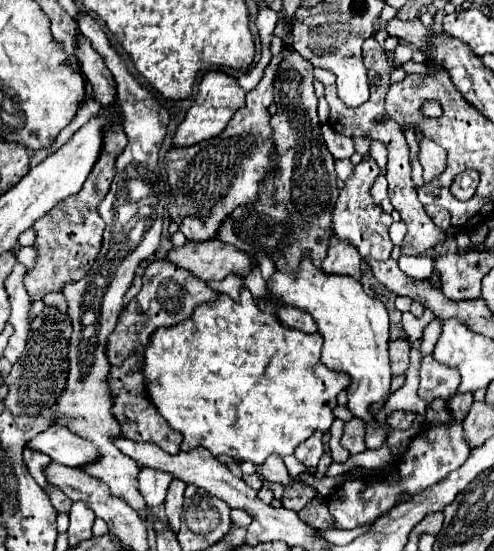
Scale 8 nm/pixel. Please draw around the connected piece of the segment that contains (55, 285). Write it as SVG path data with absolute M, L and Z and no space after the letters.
M114 126L104 138L104 150L98 162L94 164L86 184L82 186L82 192L70 196L68 200L62 200L62 204L56 204L50 212L46 212L46 216L36 220L34 228L38 236L34 246L38 248L38 260L36 266L30 272L26 272L26 280L24 280L24 286L34 302L42 300L44 294L48 292L62 292L64 284L82 280L92 268L102 248L102 232L104 232L104 224L96 208L104 200L110 188L110 182L114 178L114 162L122 154L126 144L128 138L122 132L122 126Z

